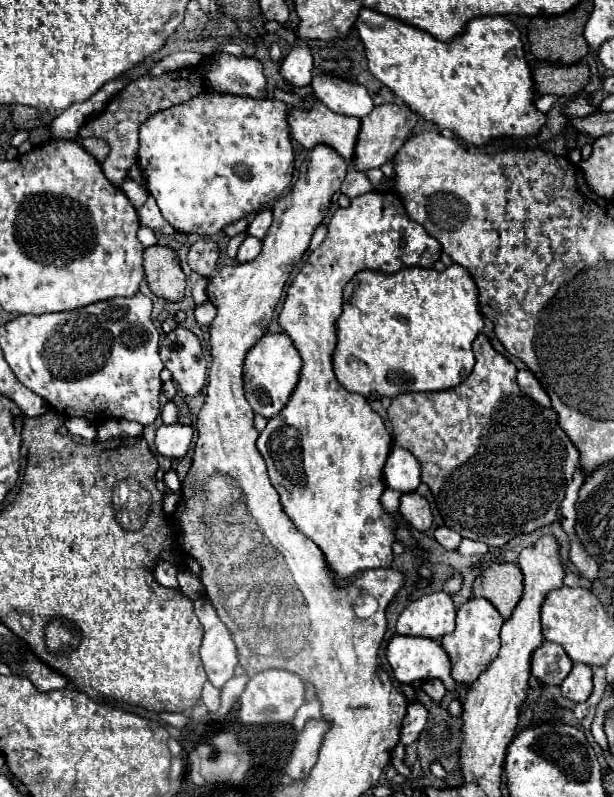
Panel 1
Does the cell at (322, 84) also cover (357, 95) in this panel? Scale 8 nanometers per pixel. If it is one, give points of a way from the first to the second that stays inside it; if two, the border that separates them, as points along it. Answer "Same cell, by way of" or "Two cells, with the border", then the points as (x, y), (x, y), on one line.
Same cell, by way of (358, 103)

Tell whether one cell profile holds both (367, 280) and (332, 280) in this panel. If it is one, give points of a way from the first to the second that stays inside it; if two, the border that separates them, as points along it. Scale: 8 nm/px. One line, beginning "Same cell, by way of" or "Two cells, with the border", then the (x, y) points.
Two cells, with the border (337, 335), (337, 322), (343, 311), (344, 289), (360, 271), (369, 269), (370, 271), (392, 274), (397, 273), (403, 268), (420, 267)

